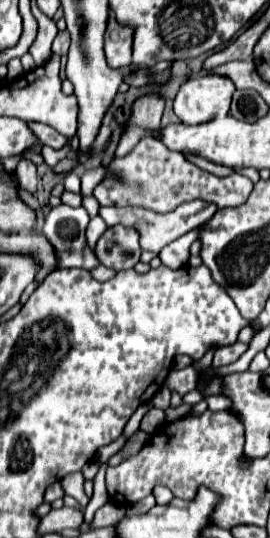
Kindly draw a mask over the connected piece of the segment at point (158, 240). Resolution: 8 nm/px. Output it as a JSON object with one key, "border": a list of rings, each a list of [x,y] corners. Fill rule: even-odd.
{"border":[[[186,201],[182,205],[178,205],[174,211],[162,215],[162,213],[154,213],[150,209],[144,207],[136,207],[136,205],[128,205],[128,207],[102,207],[100,209],[100,217],[106,221],[108,227],[114,225],[124,225],[124,227],[132,227],[136,225],[136,229],[140,229],[140,245],[144,251],[152,251],[152,253],[160,253],[170,241],[182,237],[184,233],[196,229],[200,223],[208,221],[208,217],[212,217],[212,213],[216,213],[216,205],[206,203],[206,201]]]}

